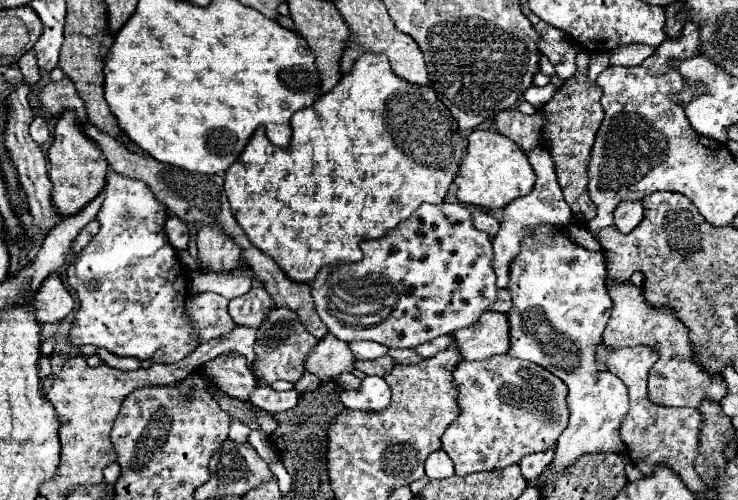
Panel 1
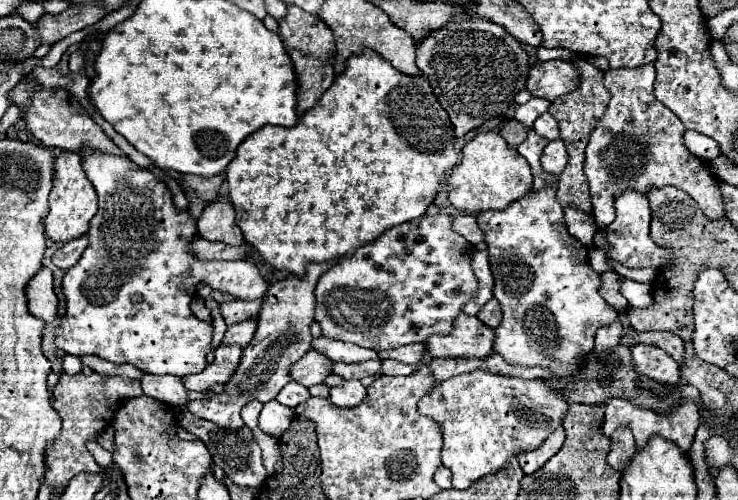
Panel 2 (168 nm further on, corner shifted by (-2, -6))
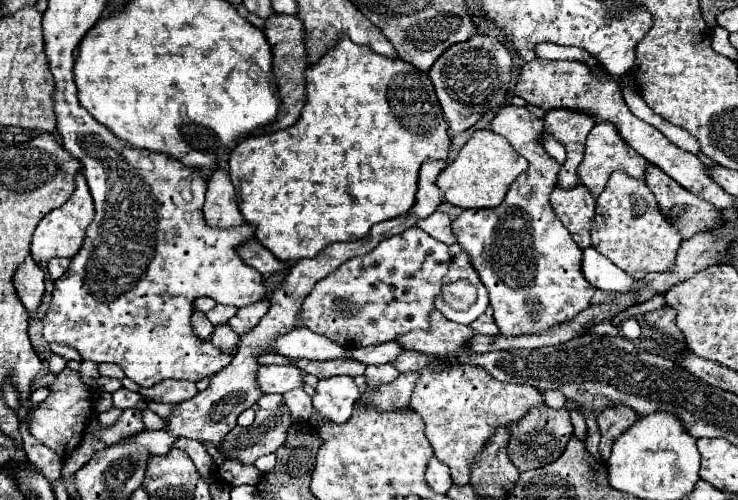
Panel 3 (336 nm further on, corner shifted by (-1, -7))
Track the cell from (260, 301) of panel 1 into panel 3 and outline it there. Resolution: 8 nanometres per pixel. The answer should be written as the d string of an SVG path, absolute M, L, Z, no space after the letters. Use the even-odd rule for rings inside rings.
M216 305L214 309L210 309L206 313L206 317L210 319L212 325L224 325L230 321L230 317L234 317L238 313L238 307L230 307L230 305Z

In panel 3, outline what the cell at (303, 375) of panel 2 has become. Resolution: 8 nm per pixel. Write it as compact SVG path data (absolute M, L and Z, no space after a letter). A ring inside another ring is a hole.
M262 365L258 371L258 385L264 393L286 393L304 387L304 373L294 365Z

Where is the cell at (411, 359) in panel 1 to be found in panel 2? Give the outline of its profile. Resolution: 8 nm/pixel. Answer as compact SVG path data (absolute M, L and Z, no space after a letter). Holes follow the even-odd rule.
M383 360L381 362L381 374L389 374L389 376L409 376L413 374L415 368L409 366L409 364L403 364L403 362L397 362L397 360Z

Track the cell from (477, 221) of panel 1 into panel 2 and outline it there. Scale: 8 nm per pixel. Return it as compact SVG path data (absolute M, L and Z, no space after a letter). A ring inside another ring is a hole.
M457 214L453 216L453 230L457 234L463 234L463 238L467 238L467 242L471 244L479 244L483 242L483 232L477 226L477 220L469 214Z

